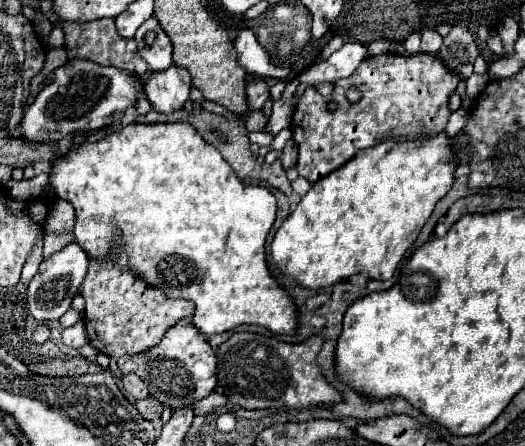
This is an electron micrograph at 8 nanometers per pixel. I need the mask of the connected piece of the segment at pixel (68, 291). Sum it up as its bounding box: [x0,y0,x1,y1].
[27,243,89,321]

